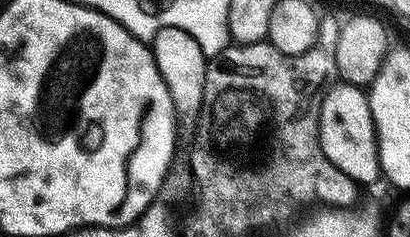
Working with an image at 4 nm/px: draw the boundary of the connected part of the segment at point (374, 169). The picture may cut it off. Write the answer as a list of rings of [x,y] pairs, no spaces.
[[[337,81],[321,98],[319,139],[327,161],[358,185],[372,185],[382,178],[381,151],[377,147],[377,126],[371,117],[368,94],[354,83]]]

